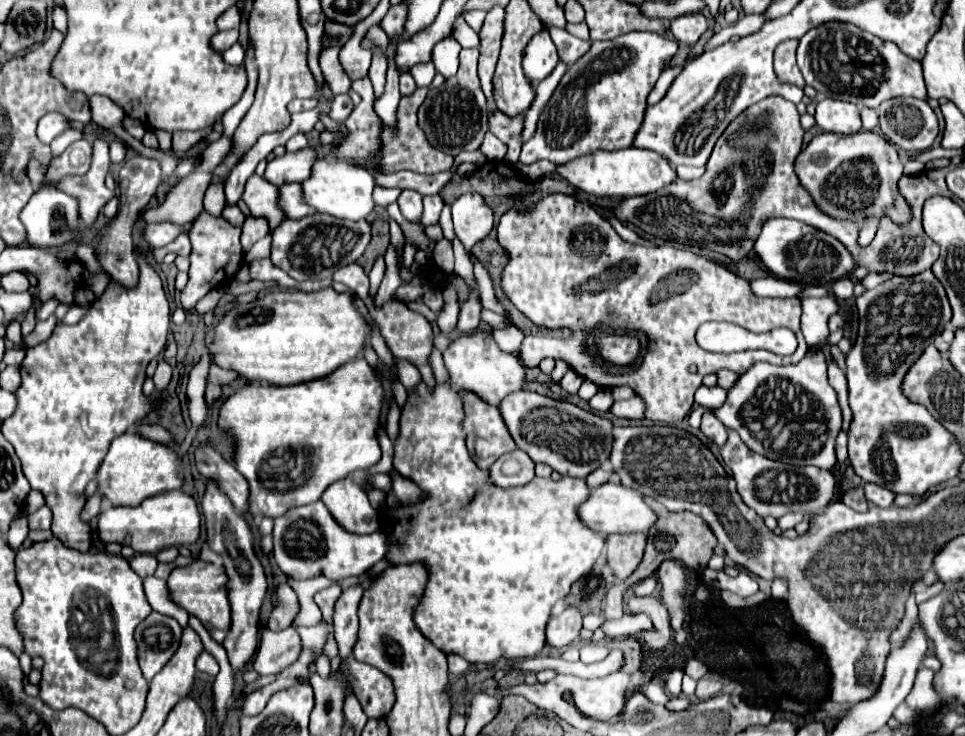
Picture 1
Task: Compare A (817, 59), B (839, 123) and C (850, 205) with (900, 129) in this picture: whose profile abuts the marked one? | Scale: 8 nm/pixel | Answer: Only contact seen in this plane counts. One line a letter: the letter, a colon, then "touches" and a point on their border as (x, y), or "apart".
A: touches (902, 96)
B: apart
C: touches (889, 140)

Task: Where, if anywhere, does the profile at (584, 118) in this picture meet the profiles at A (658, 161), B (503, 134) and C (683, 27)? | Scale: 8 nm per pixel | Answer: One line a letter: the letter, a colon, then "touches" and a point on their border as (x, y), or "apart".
A: touches (575, 157)
B: touches (519, 153)
C: touches (674, 38)

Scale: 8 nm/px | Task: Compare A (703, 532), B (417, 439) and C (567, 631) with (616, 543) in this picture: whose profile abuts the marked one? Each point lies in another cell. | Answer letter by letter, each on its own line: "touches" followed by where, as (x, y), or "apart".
A: touches (639, 561)
B: touches (604, 544)
C: apart

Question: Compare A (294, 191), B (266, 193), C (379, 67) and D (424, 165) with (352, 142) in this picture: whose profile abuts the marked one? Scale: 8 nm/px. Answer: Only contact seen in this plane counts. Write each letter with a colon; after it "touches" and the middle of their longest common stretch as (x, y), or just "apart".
A: apart
B: apart
C: touches (372, 86)
D: touches (378, 139)

